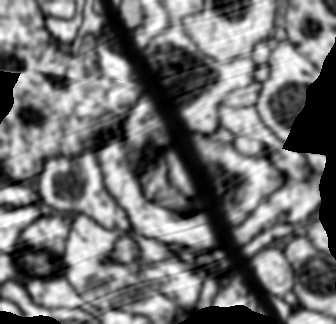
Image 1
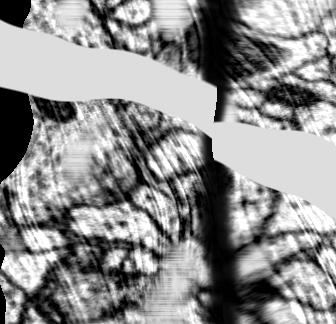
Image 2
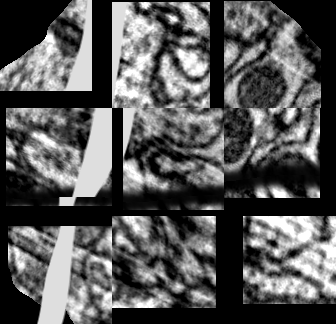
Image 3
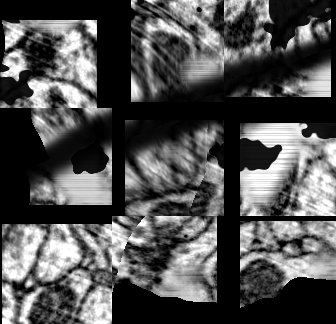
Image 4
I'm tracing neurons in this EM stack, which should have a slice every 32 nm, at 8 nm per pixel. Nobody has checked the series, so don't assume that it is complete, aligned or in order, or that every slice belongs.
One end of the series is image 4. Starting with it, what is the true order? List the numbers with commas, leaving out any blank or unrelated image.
4, 1, 3, 2

